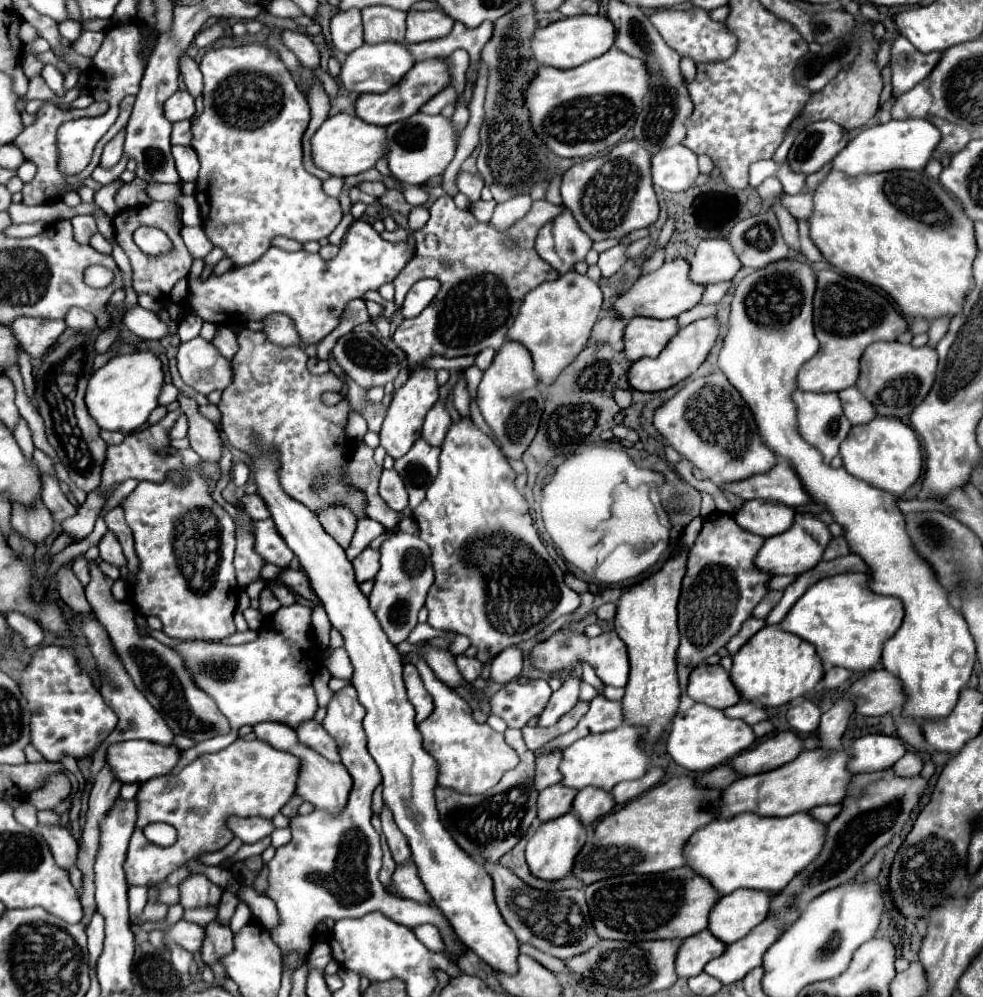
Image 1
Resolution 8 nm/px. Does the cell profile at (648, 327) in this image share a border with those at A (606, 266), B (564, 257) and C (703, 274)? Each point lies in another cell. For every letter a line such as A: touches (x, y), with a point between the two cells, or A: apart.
A: apart
B: apart
C: apart

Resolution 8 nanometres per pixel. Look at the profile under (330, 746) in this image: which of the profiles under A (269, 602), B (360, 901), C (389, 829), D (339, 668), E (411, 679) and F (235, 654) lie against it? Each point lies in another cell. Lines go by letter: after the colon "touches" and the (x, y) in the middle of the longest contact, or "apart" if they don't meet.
A: apart
B: touches (333, 739)
C: apart
D: apart
E: apart
F: touches (304, 721)

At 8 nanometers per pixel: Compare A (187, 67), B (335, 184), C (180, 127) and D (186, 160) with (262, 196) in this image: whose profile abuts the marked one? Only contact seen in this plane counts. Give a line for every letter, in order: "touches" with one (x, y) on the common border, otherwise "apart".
A: touches (202, 75)
B: touches (327, 193)
C: touches (191, 134)
D: touches (199, 163)

